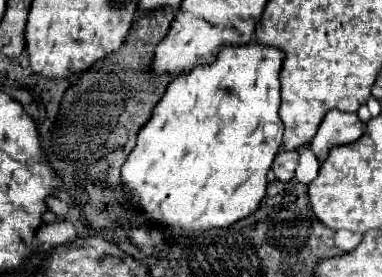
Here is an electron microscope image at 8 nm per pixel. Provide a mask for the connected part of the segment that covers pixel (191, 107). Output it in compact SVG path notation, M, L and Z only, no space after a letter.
M258 43L228 47L218 61L184 73L170 81L164 97L154 107L152 117L140 129L136 147L122 165L122 185L128 197L120 203L132 211L132 219L118 219L118 225L128 231L130 243L144 255L170 253L174 239L196 237L208 229L230 227L246 219L260 207L268 171L280 151L284 125L280 121L280 81L282 51L276 47L262 47Z

